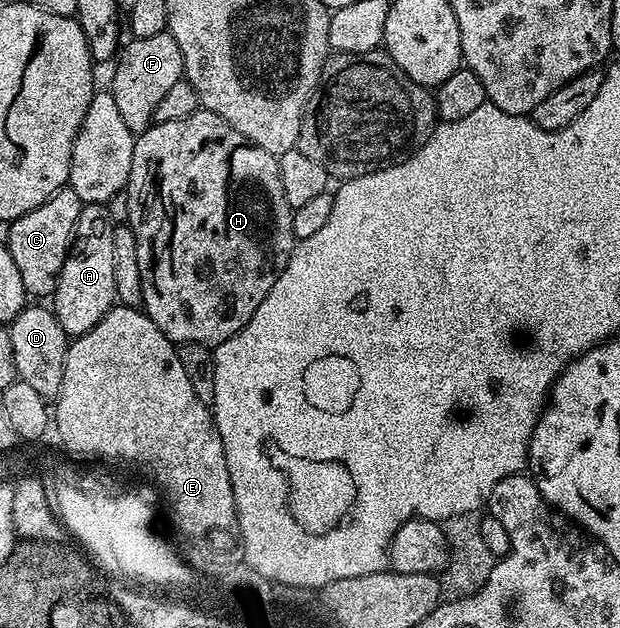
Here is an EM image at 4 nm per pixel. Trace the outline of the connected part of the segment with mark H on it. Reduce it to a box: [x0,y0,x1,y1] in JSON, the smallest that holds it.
[125,108,296,346]

